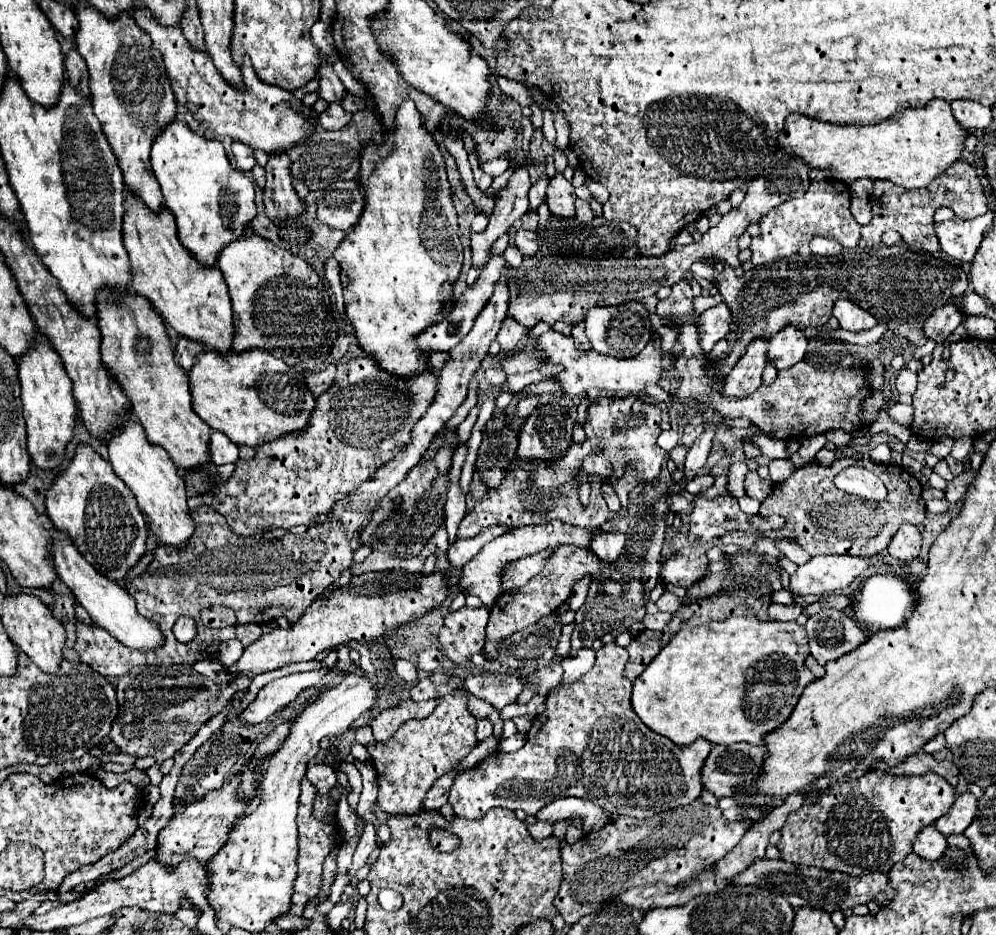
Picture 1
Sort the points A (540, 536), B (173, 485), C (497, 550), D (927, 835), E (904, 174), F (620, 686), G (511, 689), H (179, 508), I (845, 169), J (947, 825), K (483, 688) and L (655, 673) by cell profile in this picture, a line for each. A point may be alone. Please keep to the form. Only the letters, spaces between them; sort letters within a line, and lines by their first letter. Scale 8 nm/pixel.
A C
B H
D
E I
F
G K
J
L

